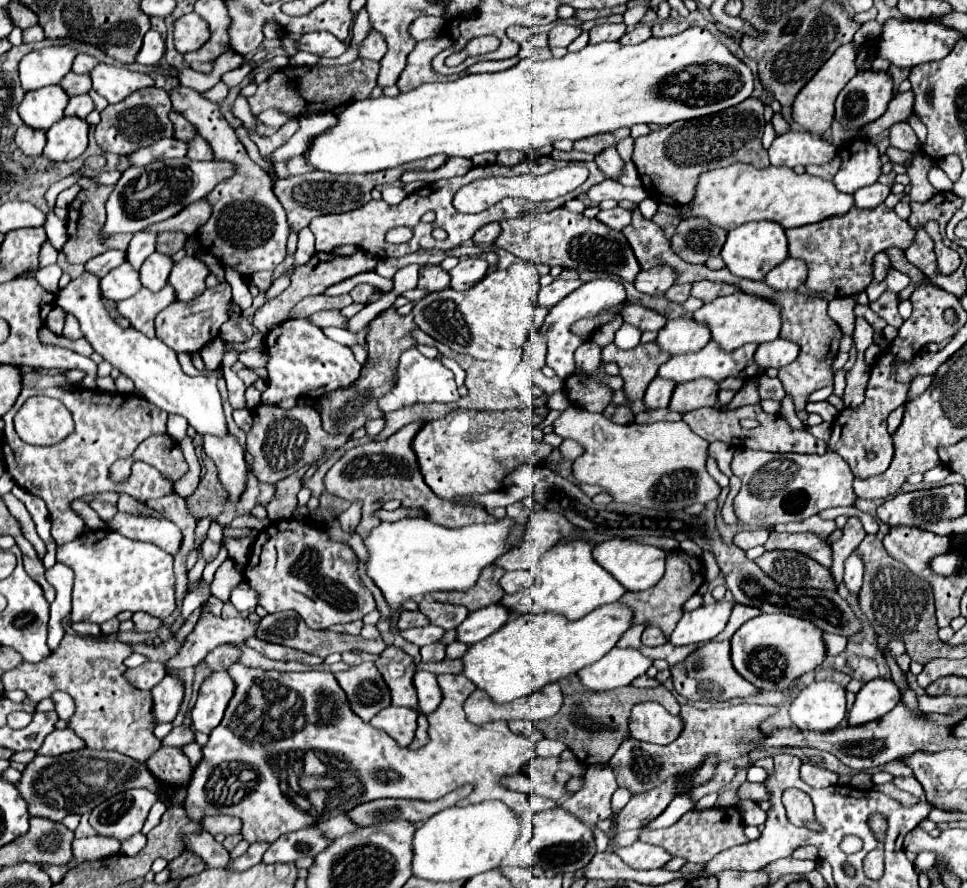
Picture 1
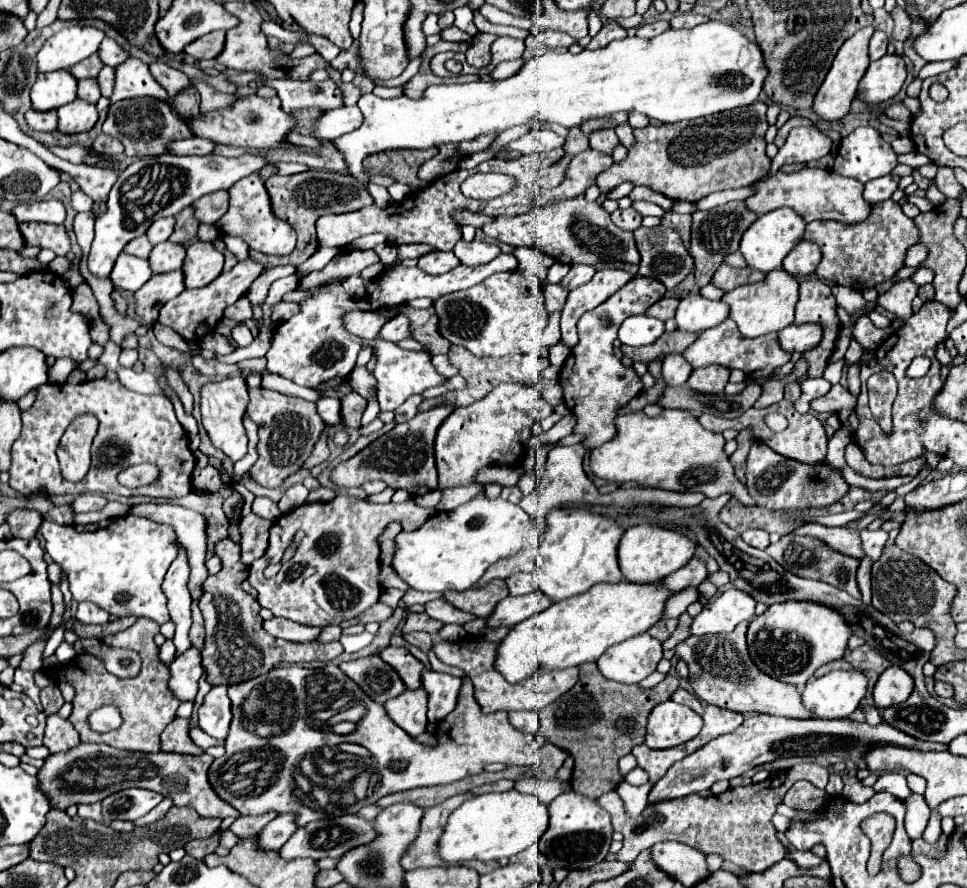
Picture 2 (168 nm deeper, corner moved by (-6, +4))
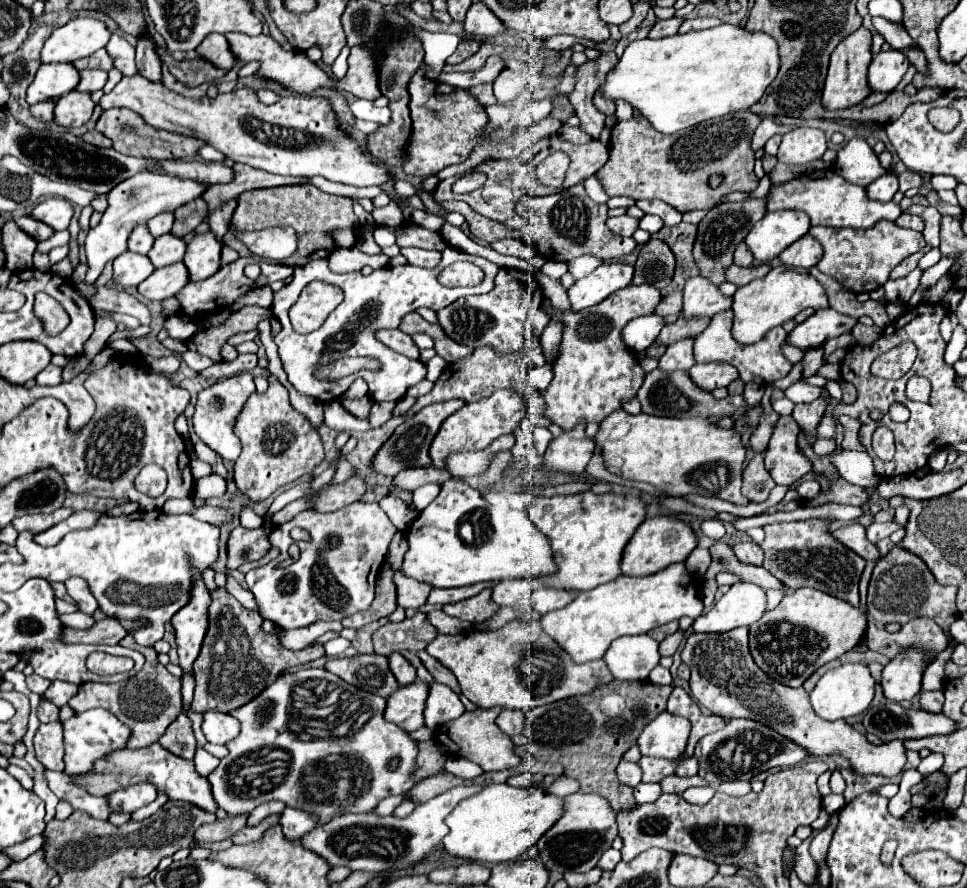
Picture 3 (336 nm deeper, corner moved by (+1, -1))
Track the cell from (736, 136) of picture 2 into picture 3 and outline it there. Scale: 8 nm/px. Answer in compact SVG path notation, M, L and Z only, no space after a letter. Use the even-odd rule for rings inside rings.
M738 111L734 117L720 117L718 123L702 125L694 129L686 129L684 133L674 135L662 135L644 117L632 117L628 121L616 121L610 135L610 159L608 163L596 173L610 197L624 195L638 199L660 199L680 213L692 211L692 209L712 209L716 201L732 191L754 191L758 187L758 177L754 175L754 153L750 151L750 141L754 129L760 125L760 117L750 111ZM712 173L724 173L724 181L716 189L708 189L708 177Z

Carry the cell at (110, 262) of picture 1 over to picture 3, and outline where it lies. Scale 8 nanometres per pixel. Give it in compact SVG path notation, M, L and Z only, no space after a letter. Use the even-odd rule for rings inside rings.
M146 223L138 225L138 227L132 231L132 235L128 237L128 249L134 251L134 253L144 253L144 255L146 255L146 253L152 249L152 245L154 245L154 237L152 237L152 233L148 231L148 225L146 225Z

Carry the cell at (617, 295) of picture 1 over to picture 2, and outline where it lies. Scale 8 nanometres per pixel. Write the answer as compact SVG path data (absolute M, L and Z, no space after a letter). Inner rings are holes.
M597 270L591 282L569 292L561 312L561 342L573 350L577 344L577 320L587 312L605 302L611 294L623 288L631 280L625 270Z

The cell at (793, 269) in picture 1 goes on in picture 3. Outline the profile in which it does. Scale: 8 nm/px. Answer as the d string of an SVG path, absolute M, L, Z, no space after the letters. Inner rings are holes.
M804 235L800 241L792 243L788 249L784 249L784 253L780 255L782 263L788 265L788 267L794 267L794 269L808 269L812 265L816 265L822 257L822 245L810 237L810 235Z

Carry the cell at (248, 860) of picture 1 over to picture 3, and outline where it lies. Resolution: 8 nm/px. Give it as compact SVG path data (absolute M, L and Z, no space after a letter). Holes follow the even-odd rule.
M294 807L284 809L280 825L282 825L284 835L288 839L300 839L300 837L304 837L306 833L310 833L312 829L318 827L316 817L312 813L302 811L302 809L294 809Z

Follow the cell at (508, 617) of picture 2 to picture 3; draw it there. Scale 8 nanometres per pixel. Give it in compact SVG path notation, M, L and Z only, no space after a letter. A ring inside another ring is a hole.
M540 587L532 593L528 605L530 609L538 611L538 613L548 613L548 611L554 611L554 609L562 609L566 607L568 603L572 603L576 597L574 591L570 589L554 589L554 587Z

